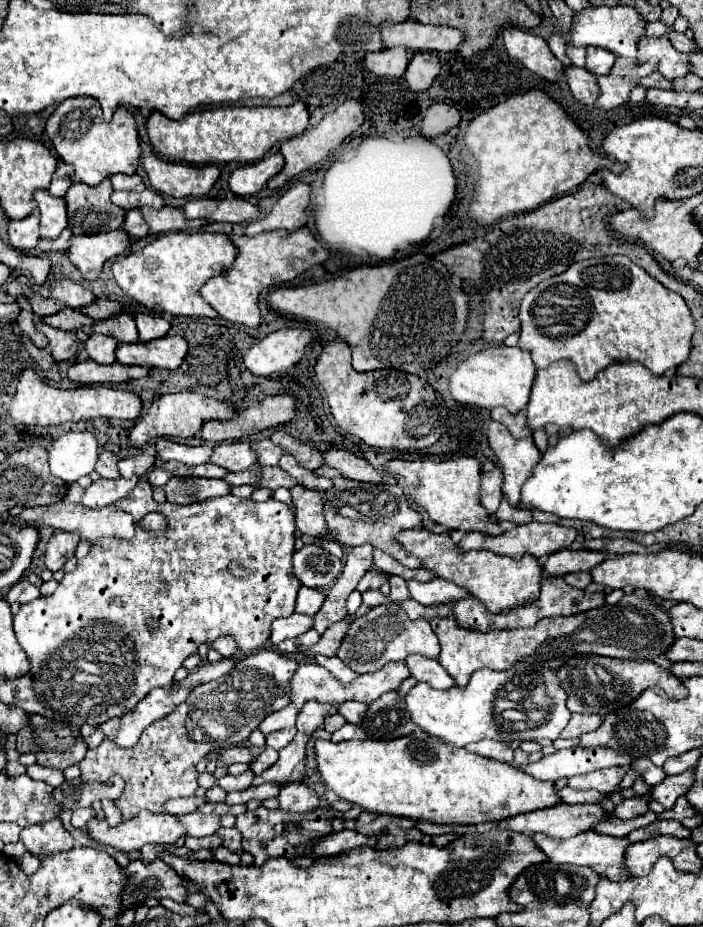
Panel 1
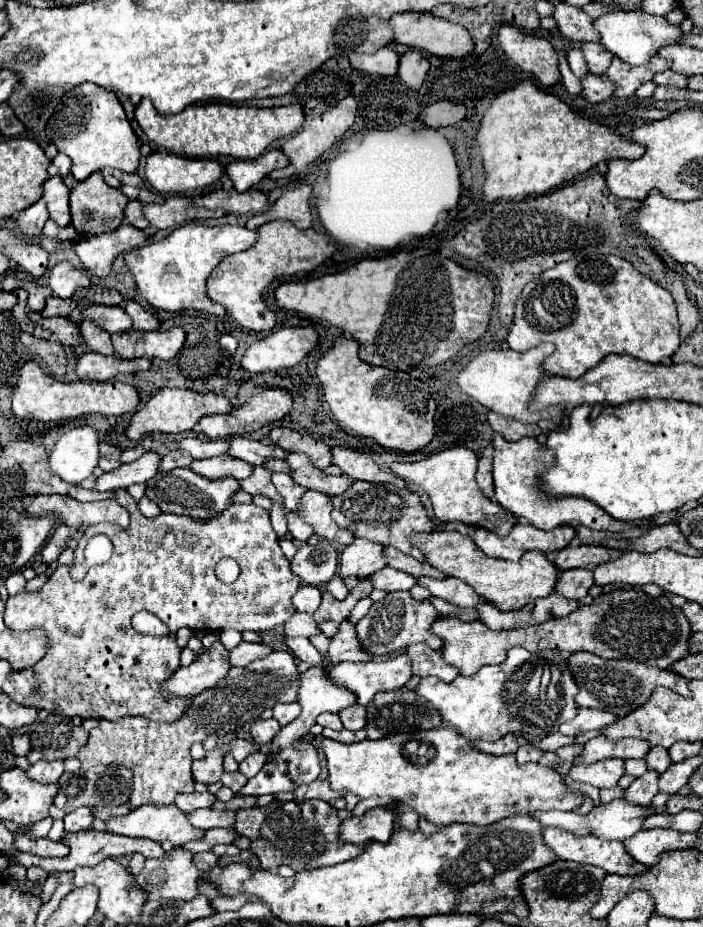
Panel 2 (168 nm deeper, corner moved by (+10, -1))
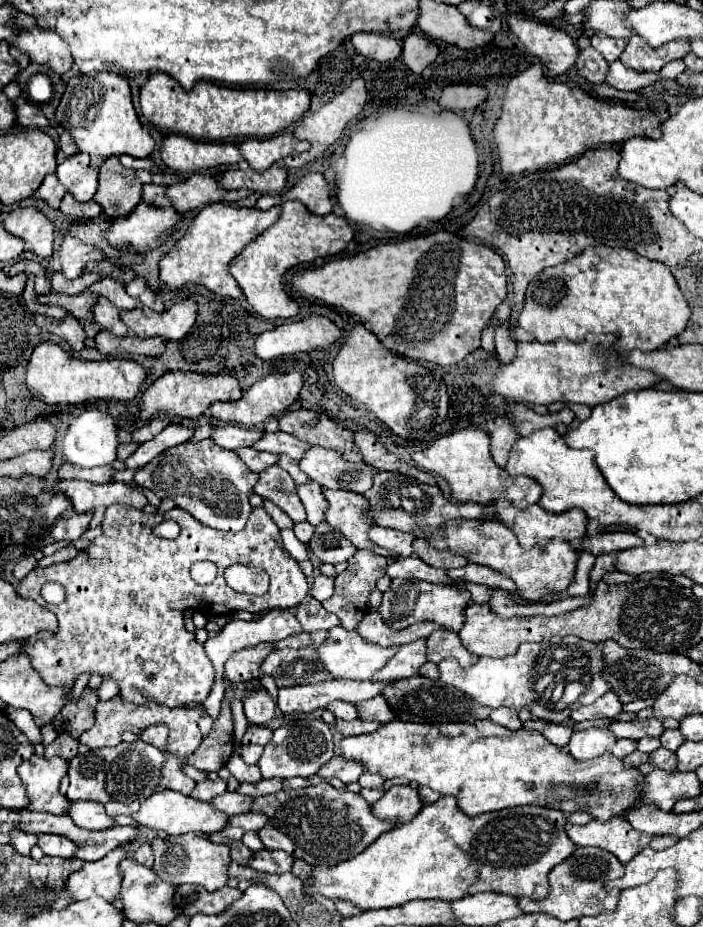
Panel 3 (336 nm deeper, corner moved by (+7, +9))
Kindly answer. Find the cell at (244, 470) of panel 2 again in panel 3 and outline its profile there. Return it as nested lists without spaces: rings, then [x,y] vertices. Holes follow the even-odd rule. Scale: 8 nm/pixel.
[[[241,447],[237,449],[237,455],[243,459],[243,463],[255,471],[255,473],[261,473],[265,471],[265,467],[271,467],[271,465],[277,465],[277,459],[279,455],[275,453],[261,453],[261,451],[255,451],[251,447]]]

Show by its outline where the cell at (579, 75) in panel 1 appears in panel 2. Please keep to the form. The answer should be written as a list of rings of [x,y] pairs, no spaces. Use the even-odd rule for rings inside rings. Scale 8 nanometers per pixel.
[[[588,73],[580,79],[580,83],[582,83],[582,99],[588,101],[588,103],[606,101],[612,93],[612,85],[604,75]]]

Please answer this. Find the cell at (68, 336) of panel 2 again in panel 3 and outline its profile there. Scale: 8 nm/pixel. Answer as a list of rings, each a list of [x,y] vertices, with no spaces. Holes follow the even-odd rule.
[[[83,291],[79,295],[57,295],[57,293],[47,293],[47,295],[39,295],[39,303],[47,303],[47,305],[59,305],[63,309],[67,309],[73,317],[87,321],[93,317],[93,305],[97,303],[97,295]]]

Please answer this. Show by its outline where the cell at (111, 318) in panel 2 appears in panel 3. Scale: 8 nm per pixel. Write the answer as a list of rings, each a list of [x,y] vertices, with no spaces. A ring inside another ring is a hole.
[[[113,277],[99,279],[97,283],[93,283],[93,287],[89,287],[89,291],[107,297],[107,299],[109,299],[117,309],[121,309],[121,311],[129,311],[129,309],[141,307],[141,301],[129,297],[129,295],[125,293],[123,283],[119,283],[119,281],[113,279]]]

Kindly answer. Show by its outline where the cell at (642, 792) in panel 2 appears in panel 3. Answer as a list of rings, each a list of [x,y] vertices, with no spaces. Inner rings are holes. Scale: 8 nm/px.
[[[659,747],[651,753],[651,759],[649,763],[657,765],[659,769],[667,769],[667,771],[673,771],[677,767],[677,755],[665,747]]]

